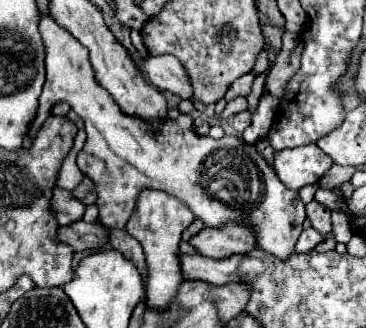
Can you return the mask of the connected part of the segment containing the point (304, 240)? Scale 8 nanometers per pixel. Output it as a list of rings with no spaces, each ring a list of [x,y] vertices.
[[[312,227],[304,230],[297,243],[296,243],[296,252],[297,253],[308,253],[314,250],[315,246],[321,241],[327,239],[328,237],[333,236],[333,234],[322,235],[317,232]]]

